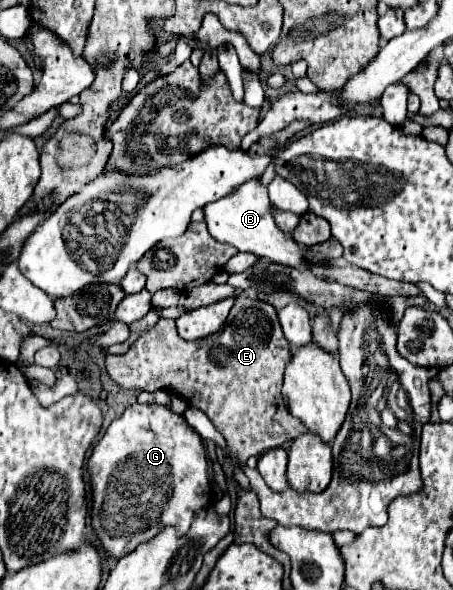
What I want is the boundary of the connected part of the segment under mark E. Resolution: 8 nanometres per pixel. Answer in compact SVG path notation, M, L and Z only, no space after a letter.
M241 295L237 299L237 313L233 311L231 315L237 315L237 325L233 321L225 323L219 337L201 339L199 347L197 341L183 341L177 335L175 320L161 318L125 355L107 355L105 365L109 377L125 389L157 391L171 387L189 405L201 409L227 441L231 457L223 463L223 471L233 479L233 471L241 471L249 457L281 447L307 429L287 411L281 395L283 373L291 361L291 351L283 341L273 305Z

